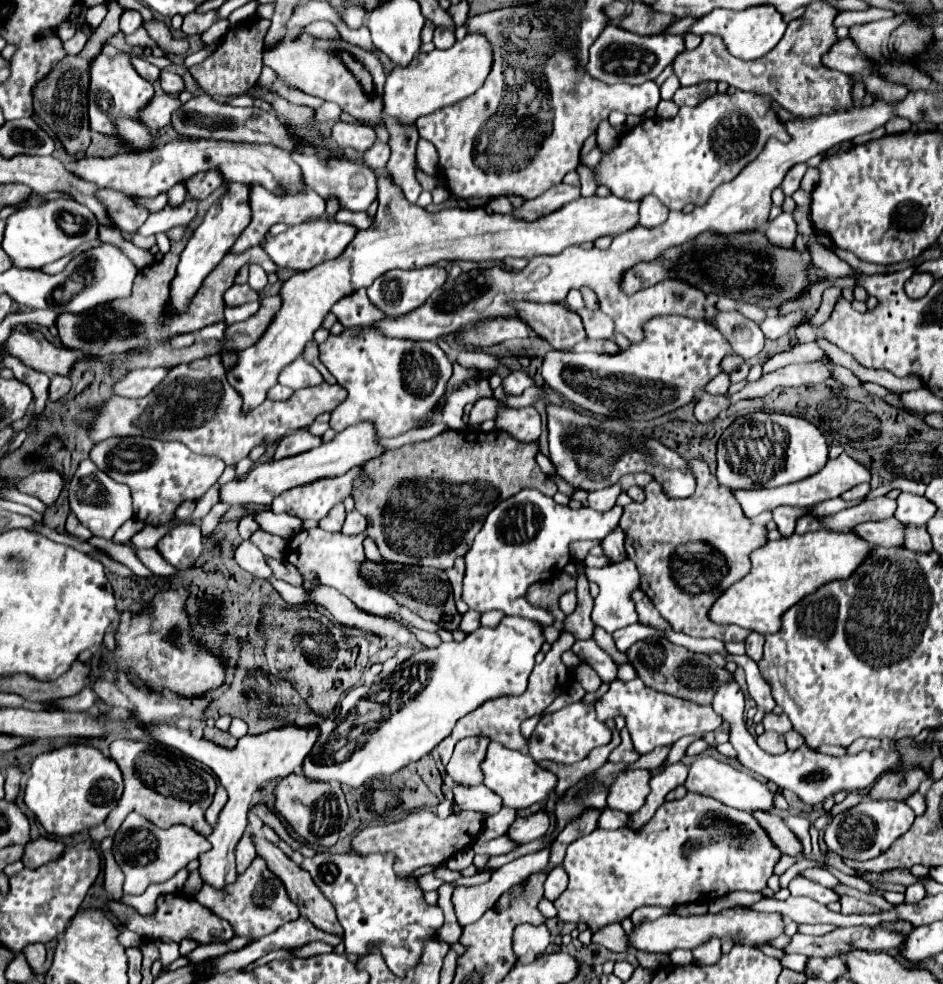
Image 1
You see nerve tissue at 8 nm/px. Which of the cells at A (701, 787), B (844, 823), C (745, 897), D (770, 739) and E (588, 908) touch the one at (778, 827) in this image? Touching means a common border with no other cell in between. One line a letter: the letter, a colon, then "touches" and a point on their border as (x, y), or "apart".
A: touches (763, 810)
B: apart
C: apart
D: apart
E: touches (767, 832)

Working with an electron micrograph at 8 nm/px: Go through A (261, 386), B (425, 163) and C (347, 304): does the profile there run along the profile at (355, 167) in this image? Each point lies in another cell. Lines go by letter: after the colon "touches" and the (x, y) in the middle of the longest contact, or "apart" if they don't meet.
A: touches (377, 187)
B: apart
C: apart

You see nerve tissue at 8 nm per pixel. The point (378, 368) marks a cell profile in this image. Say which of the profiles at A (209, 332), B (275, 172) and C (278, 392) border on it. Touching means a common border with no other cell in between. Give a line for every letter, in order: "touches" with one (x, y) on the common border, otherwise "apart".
A: apart
B: apart
C: apart

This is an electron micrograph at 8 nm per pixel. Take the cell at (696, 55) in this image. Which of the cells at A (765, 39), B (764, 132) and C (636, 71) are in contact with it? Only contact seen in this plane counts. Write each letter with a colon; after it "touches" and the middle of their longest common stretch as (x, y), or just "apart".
A: touches (741, 58)
B: touches (757, 93)
C: touches (676, 55)

